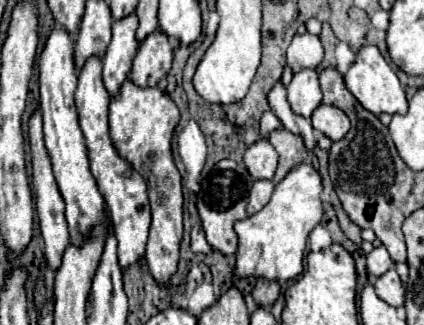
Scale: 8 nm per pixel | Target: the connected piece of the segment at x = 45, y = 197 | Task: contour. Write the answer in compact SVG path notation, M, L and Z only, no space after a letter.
M36 110L30 118L30 154L32 154L32 182L34 182L34 190L36 190L36 210L38 210L38 218L40 218L40 230L42 230L42 238L44 238L44 254L46 254L46 262L52 270L56 270L60 266L62 254L66 250L66 246L70 244L68 240L68 226L66 226L66 218L64 218L64 200L60 196L60 190L56 186L54 174L52 174L52 164L44 146L44 138L42 138L42 116Z

